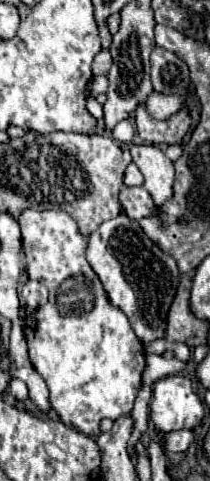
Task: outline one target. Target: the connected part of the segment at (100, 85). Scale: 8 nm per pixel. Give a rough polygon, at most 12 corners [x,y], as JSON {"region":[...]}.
{"region":[[106,75],[93,76],[88,83],[90,96],[95,98],[108,89]]}

